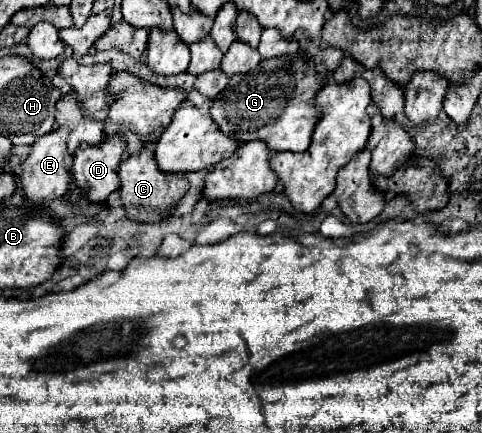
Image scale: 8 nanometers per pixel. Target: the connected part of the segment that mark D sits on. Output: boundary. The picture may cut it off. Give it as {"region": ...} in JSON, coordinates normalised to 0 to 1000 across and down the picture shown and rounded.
{"region":[[[251,316],[218,321],[210,335],[168,335],[156,349],[147,386],[156,427],[180,446],[193,469],[214,469],[247,436],[247,381],[259,353]]]}

